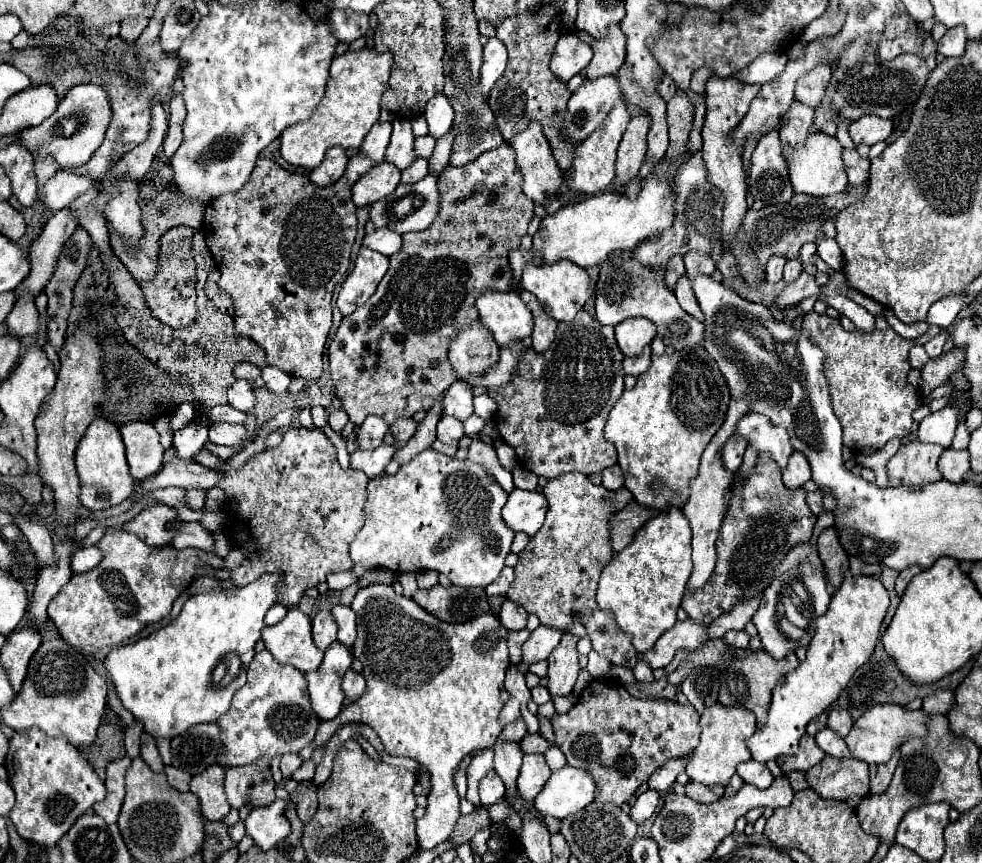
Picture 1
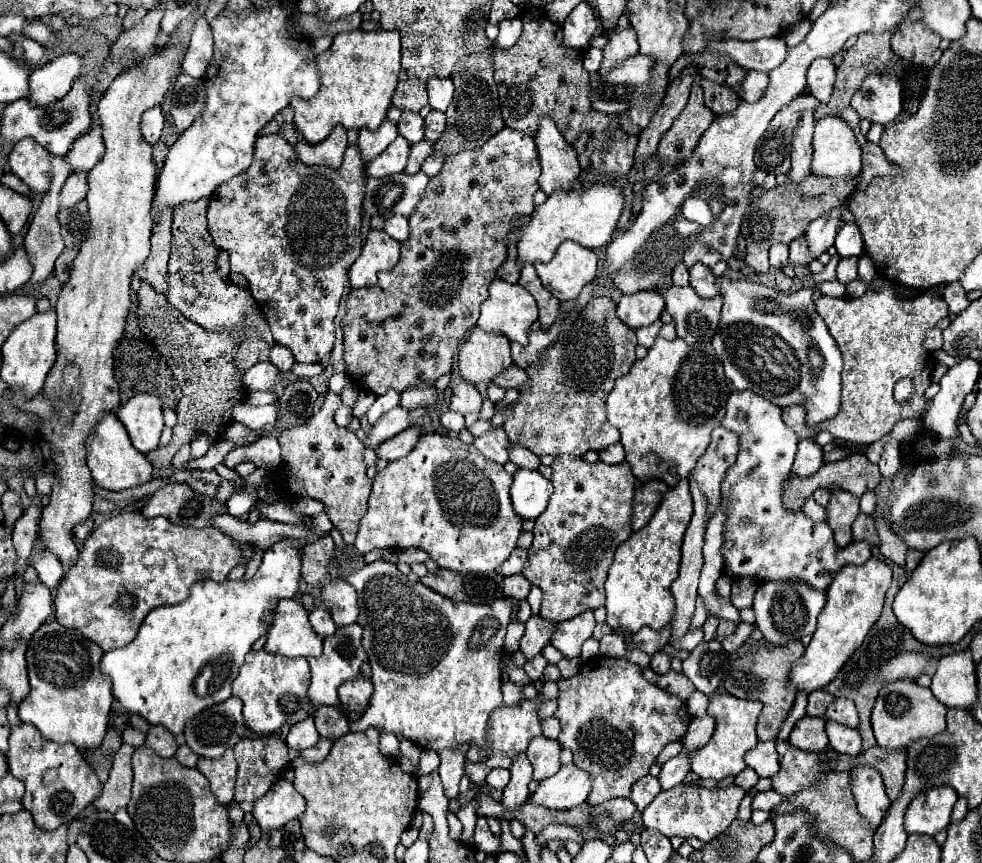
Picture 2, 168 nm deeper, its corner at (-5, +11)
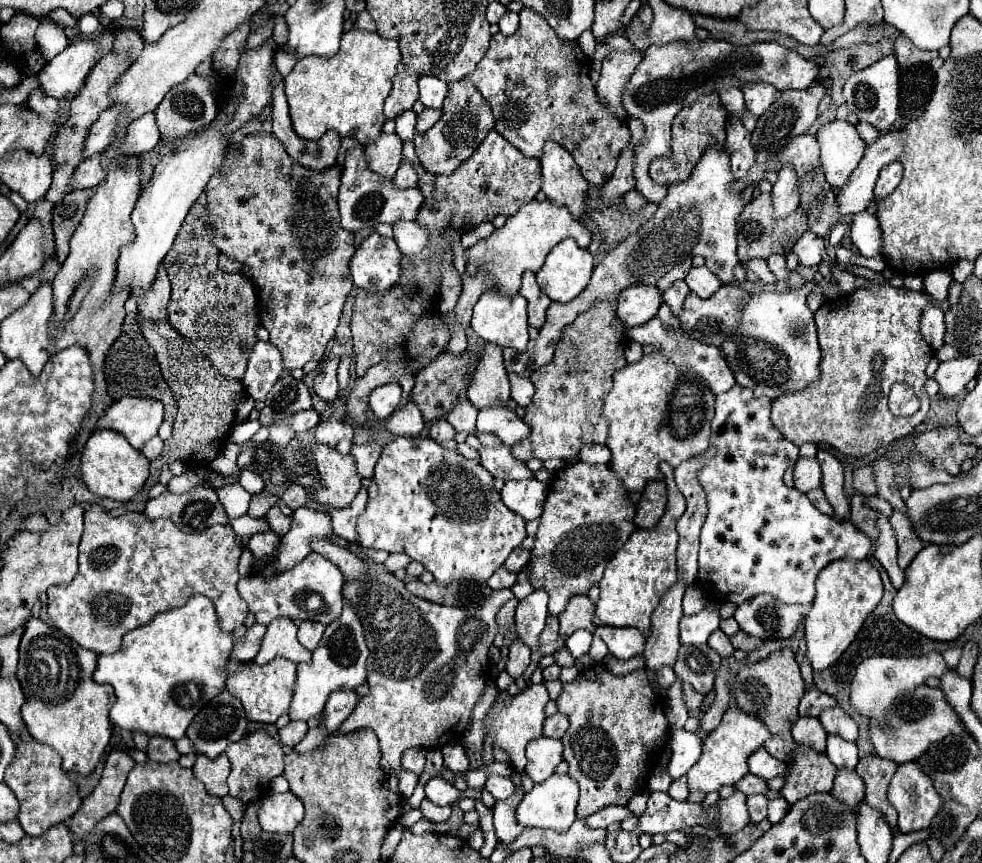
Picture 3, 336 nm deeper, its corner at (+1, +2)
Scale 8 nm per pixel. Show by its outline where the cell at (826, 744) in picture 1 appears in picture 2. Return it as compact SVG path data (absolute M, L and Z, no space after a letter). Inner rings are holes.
M828 720L826 722L826 734L830 738L830 746L840 752L840 754L848 754L848 756L858 756L860 754L860 734L858 730L852 730L848 726L842 726L838 722Z

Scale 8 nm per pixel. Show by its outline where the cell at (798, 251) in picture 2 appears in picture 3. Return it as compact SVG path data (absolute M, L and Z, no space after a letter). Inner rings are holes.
M806 231L794 245L794 253L800 259L800 265L818 265L822 261L822 255L826 253L826 241L812 231Z

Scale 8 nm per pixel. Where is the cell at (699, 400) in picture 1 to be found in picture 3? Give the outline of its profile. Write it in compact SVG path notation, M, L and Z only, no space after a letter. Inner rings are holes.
M654 351L650 355L644 355L638 363L628 363L614 373L614 387L604 397L602 415L606 417L610 427L606 447L612 453L612 471L616 471L626 491L644 491L644 485L648 481L662 477L658 469L662 461L678 467L682 461L696 457L708 449L710 419L714 417L714 393L710 391L710 387L706 387L706 383L702 383L698 375L682 373L662 351Z

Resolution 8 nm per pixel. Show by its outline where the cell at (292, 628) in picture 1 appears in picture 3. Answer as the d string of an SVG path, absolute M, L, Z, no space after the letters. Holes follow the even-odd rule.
M278 617L266 627L266 635L262 637L260 651L254 657L256 663L264 665L276 657L290 659L294 663L310 663L312 653L300 645L296 637L296 623L288 617Z

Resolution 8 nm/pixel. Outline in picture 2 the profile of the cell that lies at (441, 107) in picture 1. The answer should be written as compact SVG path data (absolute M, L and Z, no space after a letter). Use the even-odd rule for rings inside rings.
M430 78L428 80L428 96L430 96L430 106L434 110L446 112L452 96L454 96L454 84L450 78Z

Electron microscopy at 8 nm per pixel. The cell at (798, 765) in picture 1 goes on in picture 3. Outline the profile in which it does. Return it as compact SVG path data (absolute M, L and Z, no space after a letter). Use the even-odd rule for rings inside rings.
M800 717L792 727L792 737L796 739L796 743L824 753L828 733L820 727L818 717Z

